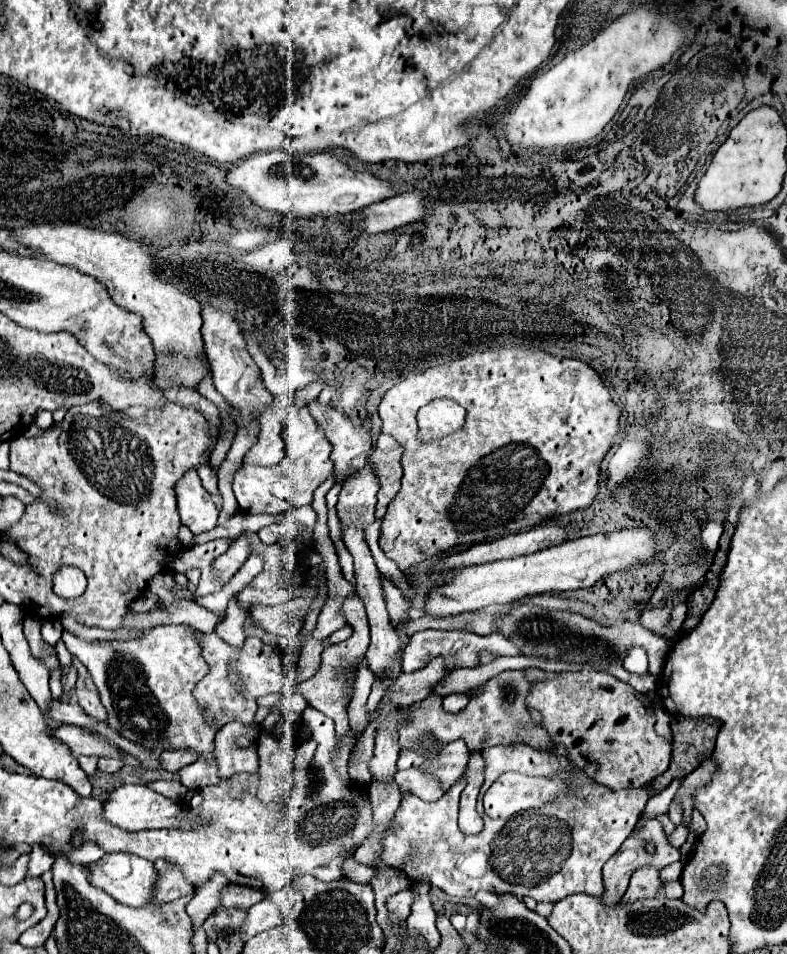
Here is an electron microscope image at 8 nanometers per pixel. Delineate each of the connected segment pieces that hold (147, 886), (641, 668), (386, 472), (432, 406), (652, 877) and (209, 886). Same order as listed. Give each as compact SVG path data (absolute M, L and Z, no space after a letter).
M117 852L117 854L105 854L99 862L87 864L87 868L89 868L89 882L95 888L101 888L103 892L107 892L117 902L121 902L125 906L135 906L135 908L143 908L151 902L153 882L157 880L157 874L155 874L155 868L151 862L147 862L135 854Z
M633 648L627 652L625 660L623 660L623 668L631 674L639 674L639 676L645 676L649 674L647 670L647 654L643 648Z
M381 434L375 446L375 452L371 454L373 470L379 478L379 492L377 492L377 506L375 506L375 518L383 518L387 512L387 506L393 502L401 488L403 468L399 466L403 454L403 446L397 444L391 436Z
M433 400L420 408L417 422L420 440L427 443L437 438L445 438L447 434L461 428L465 422L465 410L463 406L449 400Z
M641 868L635 870L635 874L631 876L629 888L623 896L623 902L635 902L639 898L655 898L657 890L659 890L661 882L659 882L659 870L657 868Z
M215 876L215 878L211 878L211 882L205 882L205 886L197 888L193 900L191 900L191 902L187 904L187 908L185 908L187 914L191 916L195 928L203 926L203 922L209 918L213 906L219 902L219 892L221 892L221 888L225 888L227 884L229 884L229 882L227 882L225 878Z

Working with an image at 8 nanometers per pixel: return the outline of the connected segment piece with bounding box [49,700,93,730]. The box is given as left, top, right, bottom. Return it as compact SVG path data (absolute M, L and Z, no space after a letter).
M55 700L51 702L53 710L49 710L51 718L63 722L63 724L77 724L77 726L85 726L89 730L93 730L93 724L91 724L91 718L87 718L87 714L83 714L83 708L79 704L69 704L69 702L61 702L61 700Z

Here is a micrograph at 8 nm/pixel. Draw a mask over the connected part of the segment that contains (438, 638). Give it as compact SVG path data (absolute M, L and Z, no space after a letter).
M423 630L411 636L405 652L403 652L403 672L413 672L419 670L423 666L427 666L429 660L441 656L445 660L447 670L455 670L455 668L473 668L479 664L479 654L481 652L489 652L489 654L497 654L497 656L519 656L519 650L515 650L515 646L511 646L511 642L507 642L507 638L503 638L503 634L489 634L489 636L479 636L467 630Z

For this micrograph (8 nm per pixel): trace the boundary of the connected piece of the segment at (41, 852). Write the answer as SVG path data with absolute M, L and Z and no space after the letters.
M33 846L31 848L31 860L29 860L29 868L27 868L27 876L25 878L39 878L43 872L51 870L53 866L53 854L47 848L41 846Z

